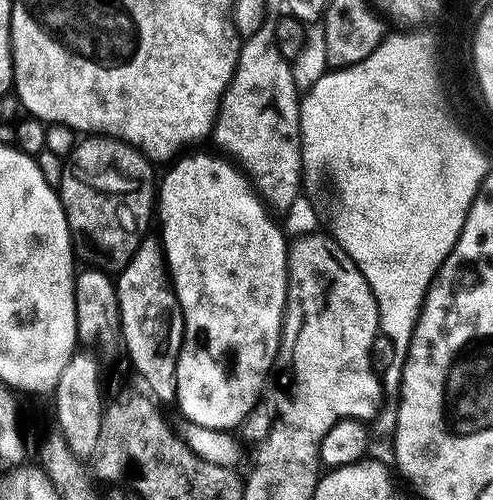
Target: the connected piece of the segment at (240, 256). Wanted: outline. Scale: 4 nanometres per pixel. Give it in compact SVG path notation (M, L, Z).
M218 153L186 154L176 157L166 167L167 175L164 178L162 175L157 186L157 222L163 225L163 254L183 310L183 343L175 369L175 402L186 421L200 423L210 430L231 432L241 426L246 414L259 402L259 394L268 385L278 354L283 311L287 308L289 238L284 227L271 219L272 211L234 161Z

